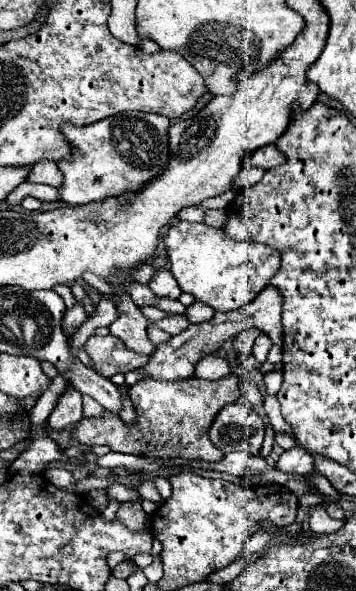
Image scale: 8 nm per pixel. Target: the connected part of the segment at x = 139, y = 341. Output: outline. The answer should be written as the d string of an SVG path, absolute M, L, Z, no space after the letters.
M116 291L112 297L118 299L118 309L120 309L120 317L112 323L112 335L120 337L130 351L152 357L156 345L148 339L146 333L148 319L142 315L142 311L134 305L134 301L124 291Z

